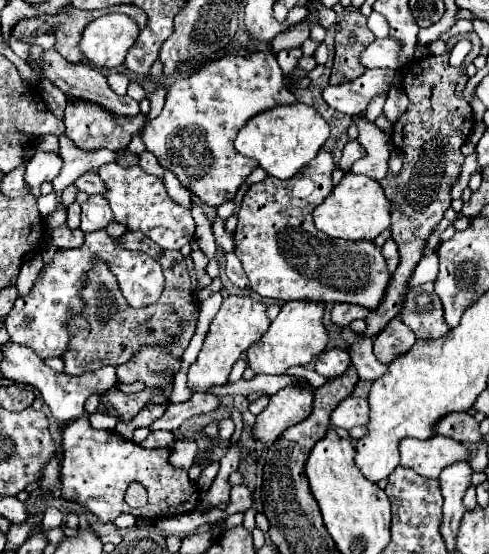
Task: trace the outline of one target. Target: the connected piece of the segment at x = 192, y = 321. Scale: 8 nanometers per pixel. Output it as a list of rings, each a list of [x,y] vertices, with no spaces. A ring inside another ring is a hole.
[[[128,231],[122,235],[120,245],[144,251],[152,257],[159,257],[165,276],[165,286],[160,296],[160,301],[154,305],[148,305],[144,309],[128,307],[126,299],[122,297],[120,289],[116,287],[116,277],[108,273],[104,263],[96,263],[96,267],[88,273],[86,285],[82,289],[84,297],[84,313],[76,315],[76,319],[70,319],[68,331],[70,331],[70,349],[66,355],[62,355],[66,363],[68,375],[84,375],[88,371],[96,371],[106,365],[124,365],[144,347],[144,345],[162,345],[168,355],[182,357],[184,349],[188,347],[198,321],[198,307],[192,301],[192,289],[190,289],[190,275],[186,271],[184,255],[178,250],[160,249],[158,243],[148,239],[146,235],[140,235],[136,231]]]

